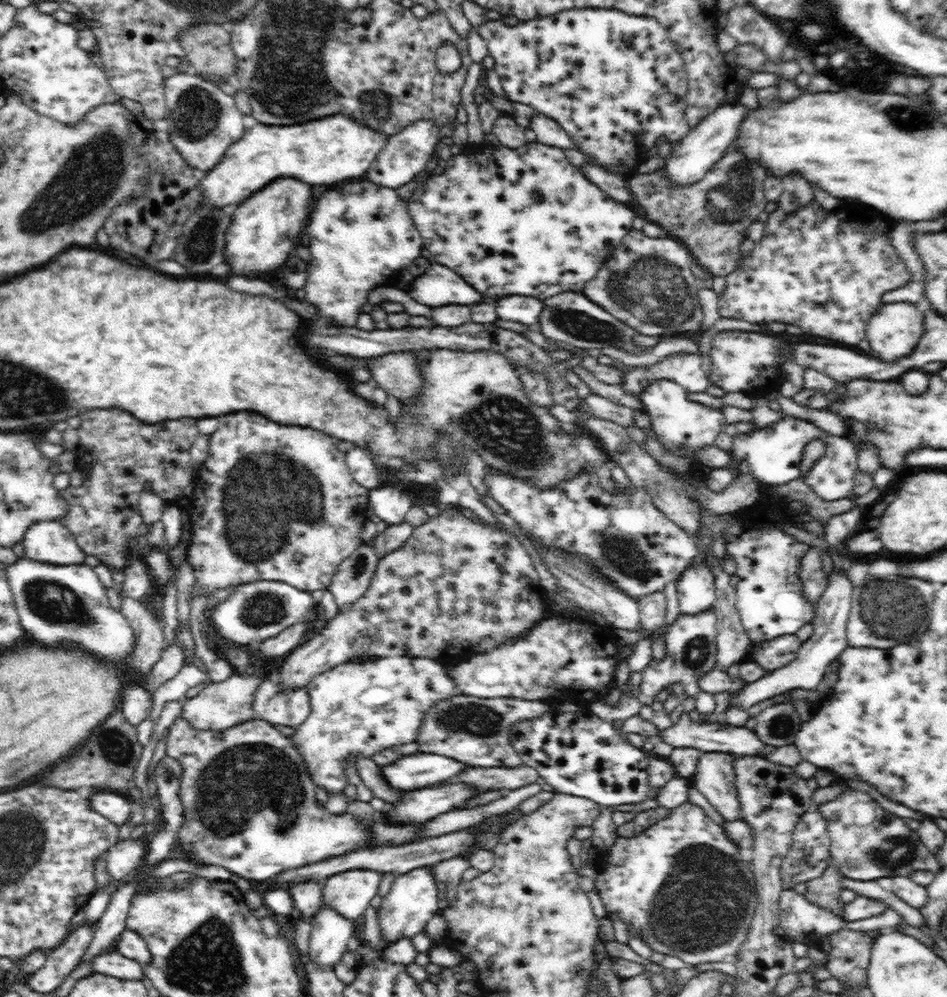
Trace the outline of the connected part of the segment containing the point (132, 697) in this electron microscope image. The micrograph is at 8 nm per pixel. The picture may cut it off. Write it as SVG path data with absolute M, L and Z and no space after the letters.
M142 683L128 684L121 694L123 700L121 701L119 710L128 718L133 726L137 726L148 719L153 709L153 696L142 688Z

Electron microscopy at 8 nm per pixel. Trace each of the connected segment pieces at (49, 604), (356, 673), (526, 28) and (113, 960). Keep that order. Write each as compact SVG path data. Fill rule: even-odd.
M24 556L6 565L5 573L15 609L29 637L34 636L38 642L50 646L86 646L84 650L96 652L96 656L104 660L126 662L124 666L128 666L136 644L133 628L126 617L110 605L106 588L92 567L78 563L50 564Z
M376 657L374 660L346 661L314 677L306 686L310 698L310 714L299 726L293 740L304 756L313 783L329 795L340 794L348 786L346 766L360 758L371 758L385 749L411 745L418 738L425 715L434 704L461 695L444 662L430 657Z
M573 8L558 12L555 16L536 18L521 22L515 26L505 25L499 20L487 20L482 25L476 27L477 33L486 41L489 55L495 60L494 70L500 77L505 96L512 102L522 102L528 104L538 112L556 120L560 126L572 137L574 148L587 155L586 163L598 165L610 173L618 173L626 178L636 173L636 168L644 160L644 152L660 142L678 143L688 132L691 126L685 117L687 105L686 94L686 72L684 64L680 58L680 52L674 48L675 44L670 40L666 27L663 27L656 19L650 16L628 16L624 12L616 9L606 10L606 8Z
M115 949L95 956L91 963L94 973L102 973L126 980L136 979L142 981L145 977L145 970L138 962L125 958Z

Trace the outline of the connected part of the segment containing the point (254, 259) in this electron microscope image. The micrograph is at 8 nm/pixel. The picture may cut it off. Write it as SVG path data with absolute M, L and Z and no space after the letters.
M280 177L253 192L242 204L234 207L232 210L233 220L227 231L226 247L224 248L225 270L232 275L236 274L246 278L256 278L256 276L252 276L254 272L276 271L276 268L288 260L288 256L293 254L299 245L302 222L307 222L310 212L313 212L310 198L312 198L312 186L310 184L304 183L296 177Z

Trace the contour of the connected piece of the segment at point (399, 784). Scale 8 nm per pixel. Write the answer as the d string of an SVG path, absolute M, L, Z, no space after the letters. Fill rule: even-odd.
M417 752L382 767L381 771L390 785L406 792L448 782L468 767L464 762L440 754Z

